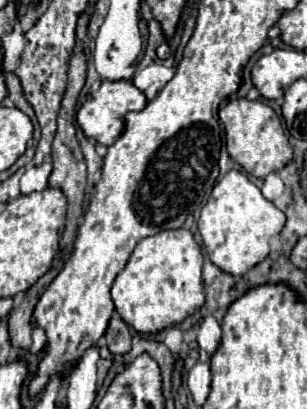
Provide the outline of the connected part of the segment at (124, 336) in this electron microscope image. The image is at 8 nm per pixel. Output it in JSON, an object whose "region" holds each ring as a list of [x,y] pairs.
{"region":[[[113,313],[111,321],[109,321],[109,327],[105,331],[105,341],[107,341],[107,347],[113,355],[125,355],[131,349],[129,327],[125,325],[125,321],[117,313]]]}

